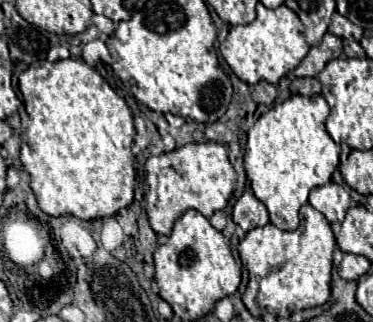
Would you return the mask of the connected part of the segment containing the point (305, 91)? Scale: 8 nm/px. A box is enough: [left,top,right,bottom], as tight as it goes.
[292,78,320,96]

